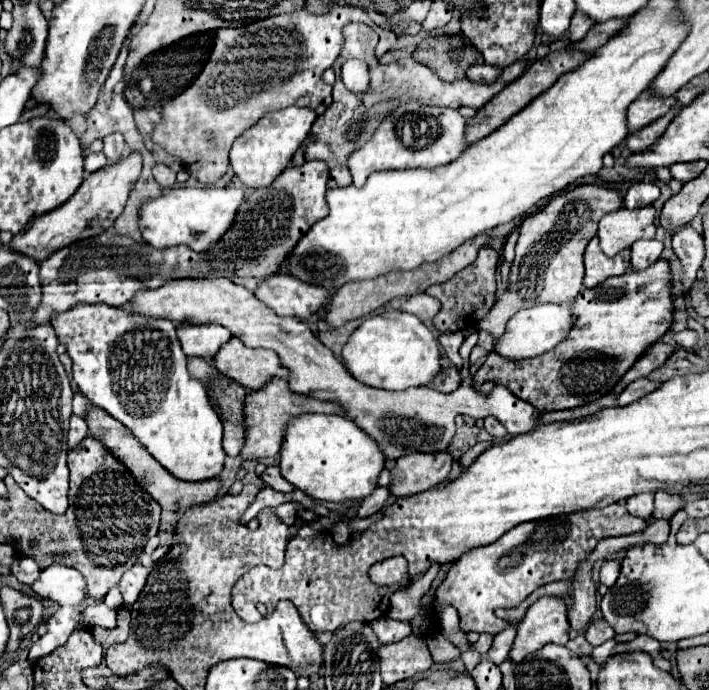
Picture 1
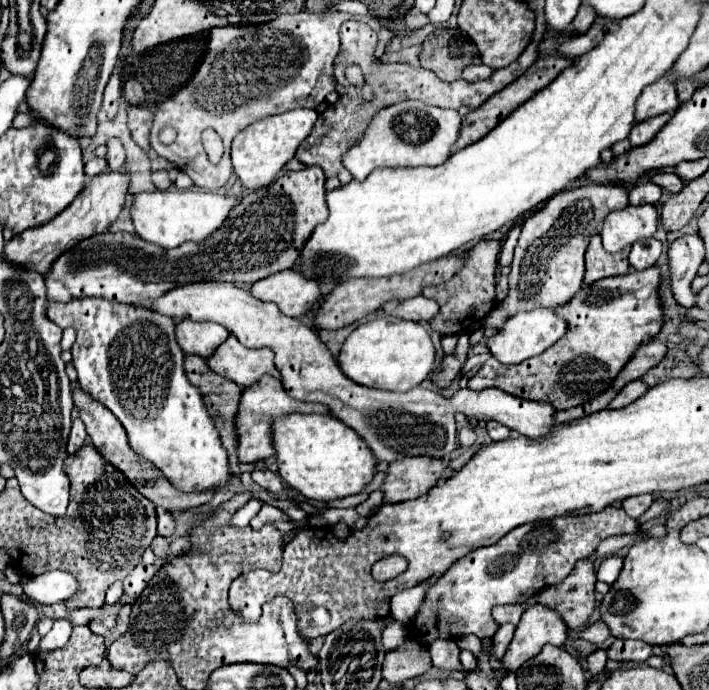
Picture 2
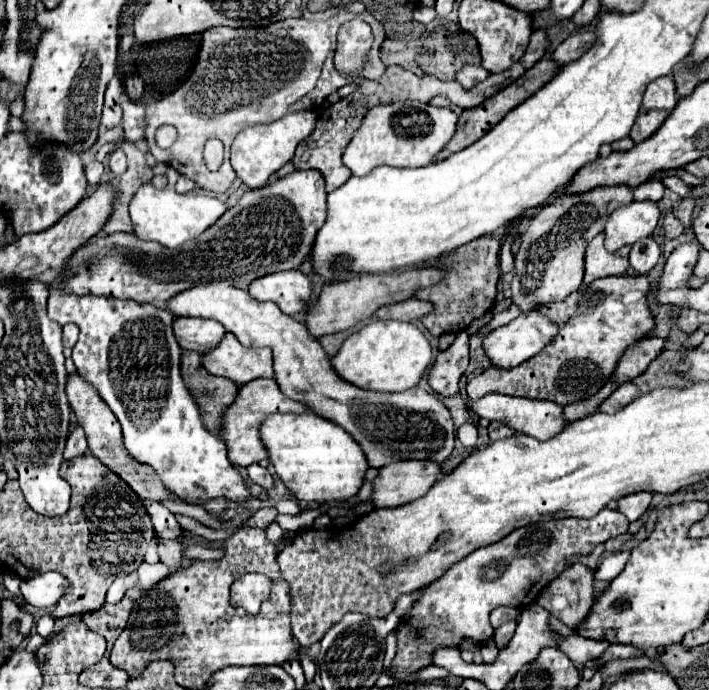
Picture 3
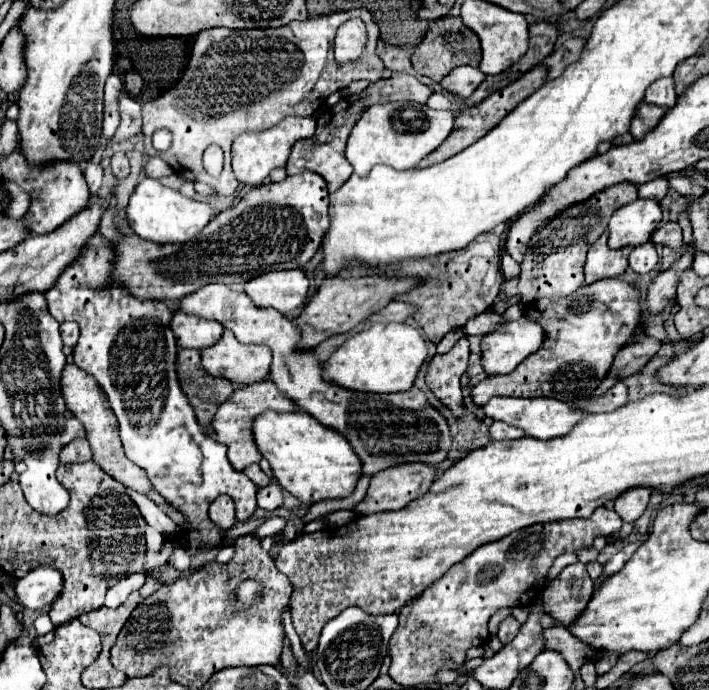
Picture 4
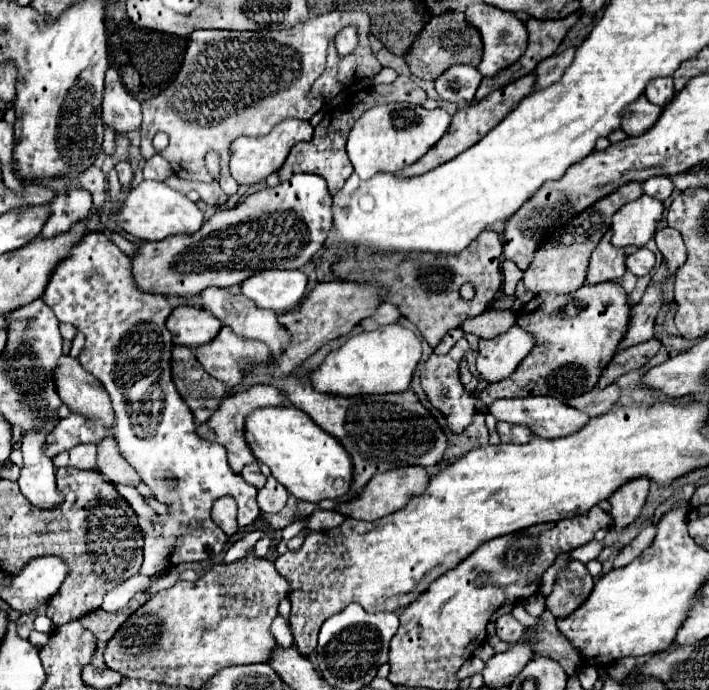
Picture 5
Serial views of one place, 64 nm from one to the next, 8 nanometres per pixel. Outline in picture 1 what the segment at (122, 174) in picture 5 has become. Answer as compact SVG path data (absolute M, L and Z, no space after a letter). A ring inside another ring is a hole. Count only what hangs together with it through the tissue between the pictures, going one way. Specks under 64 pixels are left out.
M110 134L104 138L104 154L108 158L108 164L118 164L124 156L124 138L122 134Z

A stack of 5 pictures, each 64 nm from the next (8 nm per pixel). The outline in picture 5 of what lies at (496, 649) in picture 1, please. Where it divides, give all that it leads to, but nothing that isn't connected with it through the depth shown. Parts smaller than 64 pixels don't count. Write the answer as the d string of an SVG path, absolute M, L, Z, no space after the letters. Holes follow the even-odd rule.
M504 614L496 620L496 636L500 640L514 644L514 640L518 640L522 634L524 634L524 626L512 614Z

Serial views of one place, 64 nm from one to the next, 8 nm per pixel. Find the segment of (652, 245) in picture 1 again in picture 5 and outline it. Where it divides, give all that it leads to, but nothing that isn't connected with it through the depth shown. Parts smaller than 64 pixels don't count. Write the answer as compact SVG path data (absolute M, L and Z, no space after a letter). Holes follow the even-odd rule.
M640 248L638 252L630 254L626 258L626 268L634 274L634 276L646 276L652 268L654 268L654 254L646 248Z

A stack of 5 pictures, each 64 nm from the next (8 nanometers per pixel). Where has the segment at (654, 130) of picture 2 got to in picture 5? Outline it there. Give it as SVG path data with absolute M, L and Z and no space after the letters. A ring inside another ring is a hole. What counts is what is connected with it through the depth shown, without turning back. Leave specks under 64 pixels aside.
M642 94L638 100L634 100L624 112L622 112L622 130L628 136L640 136L644 134L660 116L662 108L656 104L650 104L646 96Z

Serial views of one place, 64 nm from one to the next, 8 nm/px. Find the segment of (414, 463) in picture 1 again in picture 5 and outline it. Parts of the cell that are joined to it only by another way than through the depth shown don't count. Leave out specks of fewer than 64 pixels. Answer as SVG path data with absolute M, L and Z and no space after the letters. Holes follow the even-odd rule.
M404 466L404 468L388 470L388 472L382 472L380 476L374 476L354 500L338 504L334 510L344 514L344 516L348 516L348 518L356 518L356 520L364 520L364 522L374 522L374 520L380 520L380 518L384 518L384 516L404 508L410 498L420 496L426 490L428 480L430 480L430 476L420 466Z

